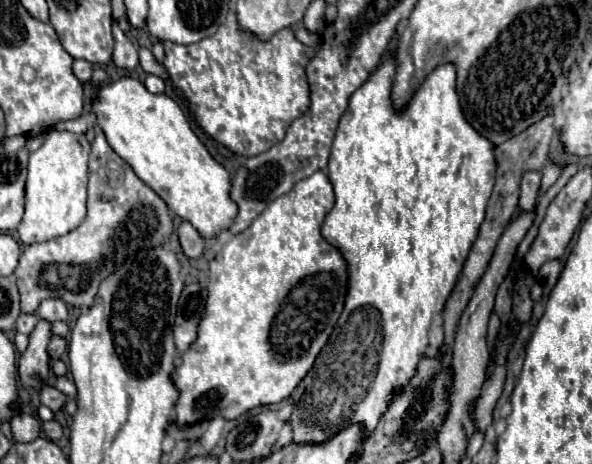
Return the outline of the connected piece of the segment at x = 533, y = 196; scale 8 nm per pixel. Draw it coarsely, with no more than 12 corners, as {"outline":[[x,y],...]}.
{"outline":[[528,171],[522,179],[520,211],[536,211],[540,173]]}

